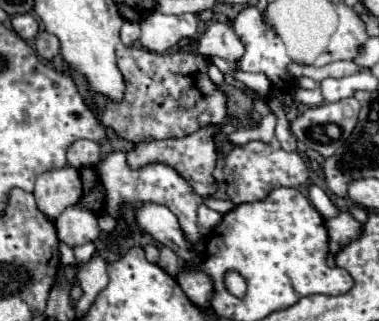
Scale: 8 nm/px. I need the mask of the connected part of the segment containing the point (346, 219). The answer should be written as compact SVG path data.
M341 212L337 218L327 220L325 226L327 226L329 242L333 242L333 244L329 244L331 254L337 254L345 244L359 238L359 234L361 234L361 224L349 212Z

